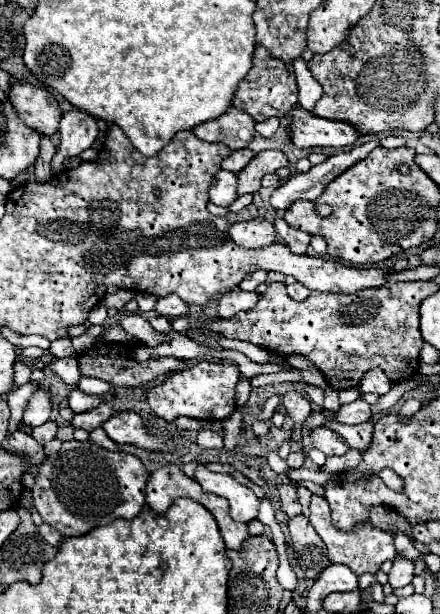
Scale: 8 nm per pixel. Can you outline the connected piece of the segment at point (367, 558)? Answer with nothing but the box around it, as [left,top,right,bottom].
[310,495,396,575]

